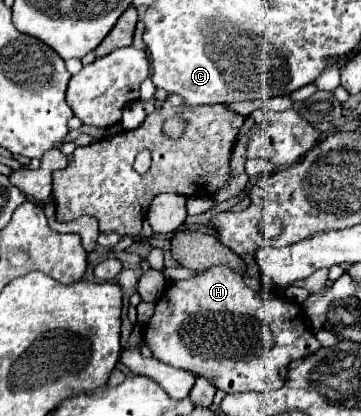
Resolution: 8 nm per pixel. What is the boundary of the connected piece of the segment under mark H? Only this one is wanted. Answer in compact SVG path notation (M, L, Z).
M210 267L202 275L188 281L174 281L160 301L146 325L144 343L152 355L172 367L186 369L196 377L206 377L216 389L224 393L244 391L272 391L280 389L288 381L288 365L296 359L308 357L320 349L318 339L308 331L302 307L290 303L286 295L278 293L254 293L244 285L242 277L226 267Z

